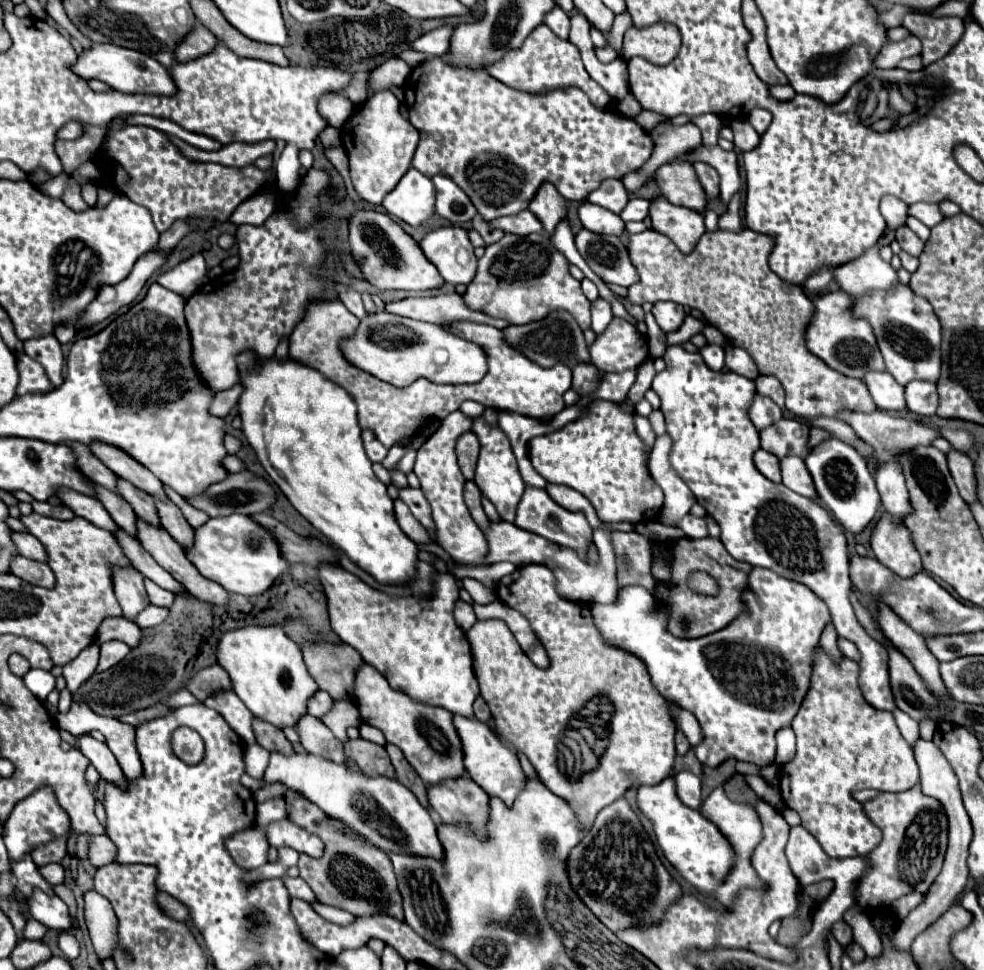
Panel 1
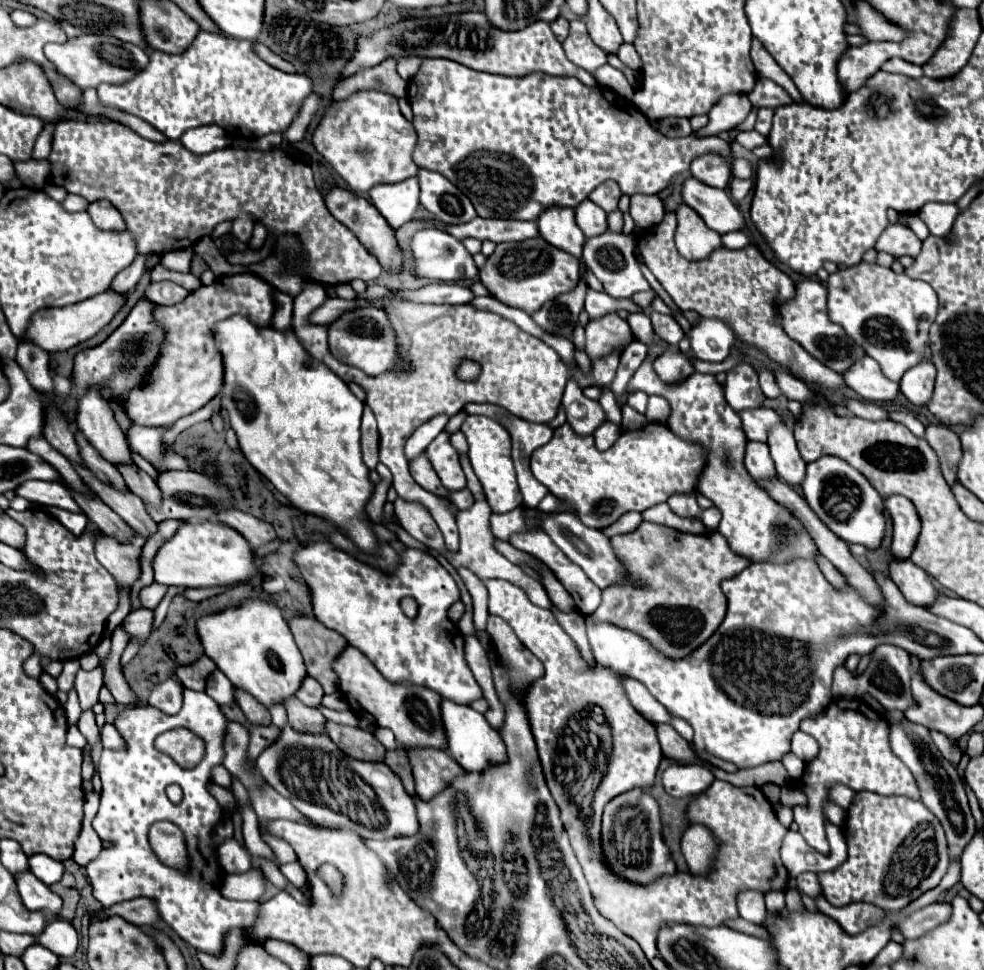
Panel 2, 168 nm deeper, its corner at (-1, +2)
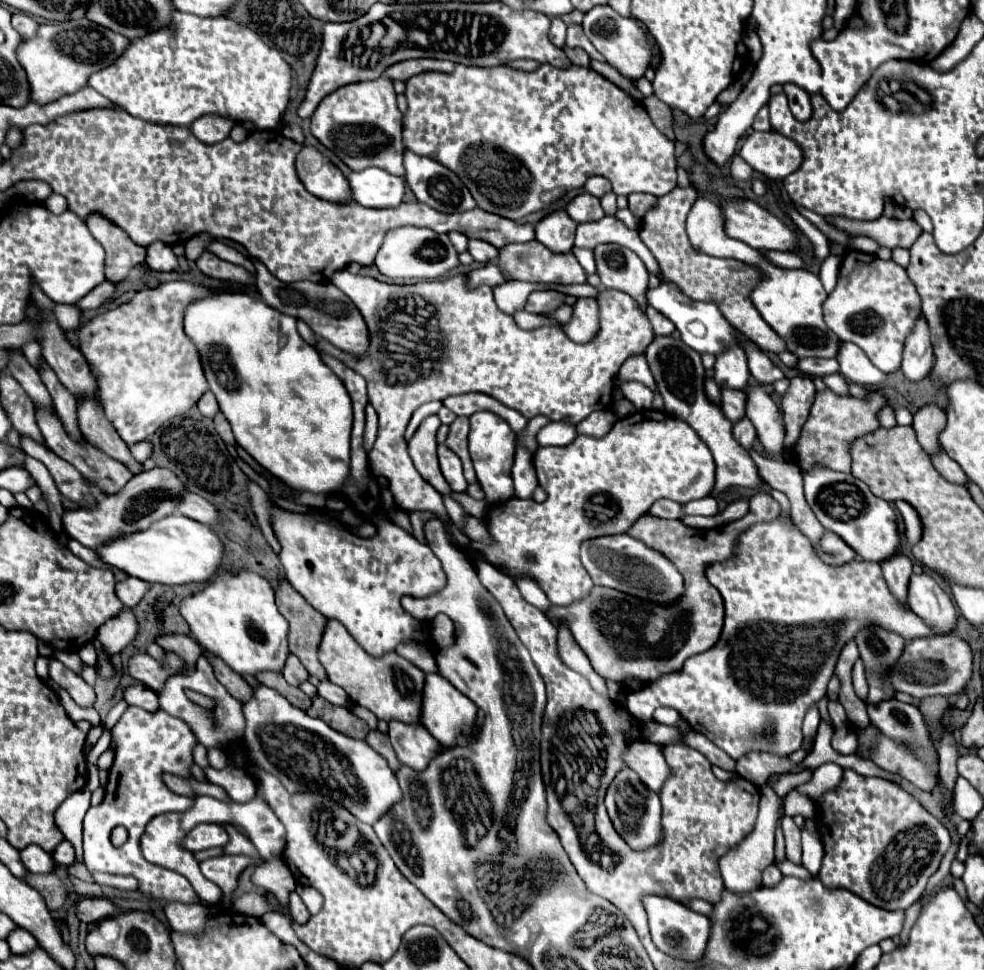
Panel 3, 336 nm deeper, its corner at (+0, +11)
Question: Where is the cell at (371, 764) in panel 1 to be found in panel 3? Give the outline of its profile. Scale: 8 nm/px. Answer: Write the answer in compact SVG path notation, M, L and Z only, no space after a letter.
M316 695L312 699L312 707L306 713L312 715L312 717L324 719L332 729L336 729L336 731L340 731L340 733L344 733L352 739L366 739L366 735L370 731L366 721L352 715L352 711L348 707L332 705L326 699L322 699L320 695Z

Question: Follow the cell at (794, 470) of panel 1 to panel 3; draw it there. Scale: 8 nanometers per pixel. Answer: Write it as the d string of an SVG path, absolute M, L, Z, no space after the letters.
M746 387L748 393L748 419L758 431L764 449L774 457L784 457L784 423L780 423L780 409L760 389Z

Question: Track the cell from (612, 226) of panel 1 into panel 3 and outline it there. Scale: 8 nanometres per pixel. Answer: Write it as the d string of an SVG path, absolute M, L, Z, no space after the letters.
M580 193L576 195L568 207L566 207L568 215L576 221L576 223L590 223L590 221L600 221L604 217L604 211L600 207L600 199L596 199L590 193Z

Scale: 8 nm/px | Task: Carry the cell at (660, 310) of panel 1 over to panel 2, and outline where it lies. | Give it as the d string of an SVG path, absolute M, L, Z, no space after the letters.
M651 312L649 318L651 318L655 334L661 340L665 340L669 346L677 346L679 340L685 336L685 332L681 330L681 326L671 316L665 316L665 314L659 314L659 312Z

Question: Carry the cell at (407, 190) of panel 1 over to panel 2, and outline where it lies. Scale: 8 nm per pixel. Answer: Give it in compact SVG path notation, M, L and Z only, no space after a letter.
M407 178L397 184L377 184L367 194L379 214L395 230L401 228L405 222L413 220L419 208L417 178Z

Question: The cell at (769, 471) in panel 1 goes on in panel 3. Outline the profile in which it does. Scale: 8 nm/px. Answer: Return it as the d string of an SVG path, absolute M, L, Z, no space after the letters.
M742 419L740 423L734 423L734 439L744 447L744 449L752 449L754 441L756 441L756 429L752 427L750 419Z

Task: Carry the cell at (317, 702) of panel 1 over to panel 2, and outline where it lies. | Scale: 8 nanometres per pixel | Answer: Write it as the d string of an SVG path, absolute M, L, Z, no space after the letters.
M307 676L301 682L301 686L299 686L299 690L297 690L295 696L303 704L307 704L307 706L319 706L321 704L321 698L323 698L323 688L321 688L321 684L317 684L317 680L313 680L311 676Z

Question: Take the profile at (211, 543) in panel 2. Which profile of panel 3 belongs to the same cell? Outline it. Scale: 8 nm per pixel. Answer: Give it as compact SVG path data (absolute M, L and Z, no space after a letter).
M170 515L154 523L146 531L106 543L96 553L102 557L102 561L148 583L182 585L212 579L222 565L226 547L208 525L198 523L194 519L186 519L184 515Z

